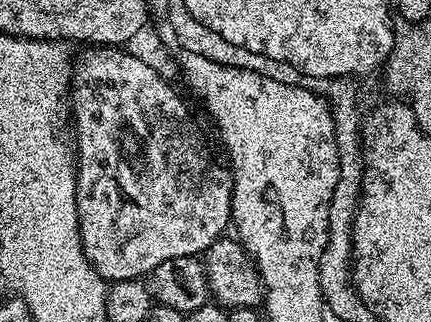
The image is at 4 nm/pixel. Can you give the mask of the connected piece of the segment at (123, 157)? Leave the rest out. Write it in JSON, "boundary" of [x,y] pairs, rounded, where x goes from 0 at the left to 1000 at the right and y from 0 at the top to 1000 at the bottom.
{"boundary":[[[204,146],[197,165],[174,180],[167,217],[167,273],[162,280],[162,388],[176,398],[172,413],[172,484],[176,491],[176,618],[179,693],[186,708],[190,767],[200,804],[227,842],[244,873],[313,873],[348,854],[367,817],[385,817],[385,804],[450,798],[471,789],[508,736],[522,733],[538,680],[538,543],[517,509],[508,512],[473,466],[473,425],[436,342],[436,326],[408,292],[408,276],[350,202],[306,165],[288,165],[278,146]]]}

